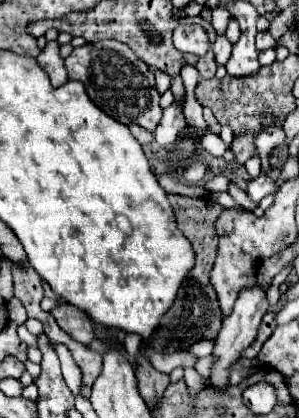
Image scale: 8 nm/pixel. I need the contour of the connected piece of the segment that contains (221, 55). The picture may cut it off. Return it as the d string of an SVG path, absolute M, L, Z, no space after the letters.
M218 36L218 38L216 38L216 42L214 42L214 46L212 46L212 50L214 50L216 64L218 64L218 66L224 66L224 64L226 64L226 60L230 58L232 44L226 40L226 36Z

